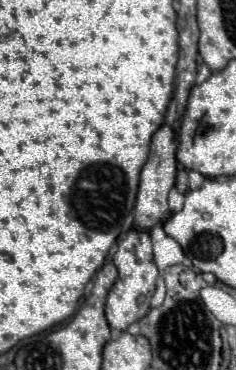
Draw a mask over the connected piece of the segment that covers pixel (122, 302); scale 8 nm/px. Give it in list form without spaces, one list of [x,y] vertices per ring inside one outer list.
[[[129,230],[125,240],[119,244],[117,252],[113,254],[113,264],[119,270],[119,278],[109,290],[107,304],[105,304],[105,316],[111,328],[115,330],[127,330],[129,324],[139,322],[147,312],[149,312],[149,302],[151,296],[149,292],[155,292],[155,280],[159,276],[157,266],[153,262],[153,252],[151,252],[151,238],[147,232],[137,232]]]

